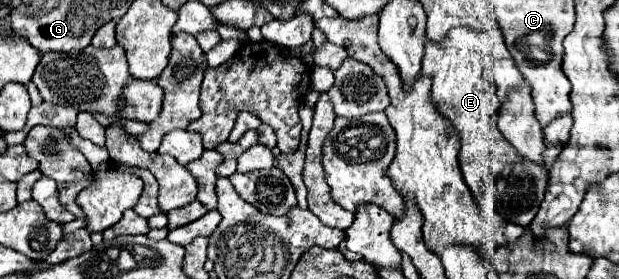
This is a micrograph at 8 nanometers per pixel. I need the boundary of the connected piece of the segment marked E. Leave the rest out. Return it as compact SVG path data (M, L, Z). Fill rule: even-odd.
M455 27L439 43L429 39L425 41L421 73L433 77L433 103L457 129L457 137L461 141L459 165L463 179L473 193L473 199L477 203L495 203L495 209L503 219L525 227L533 221L533 215L537 215L549 181L549 171L545 171L545 167L539 163L523 159L521 155L517 159L515 149L503 139L497 127L497 85L483 67L487 65L485 59L489 55L491 39L487 33L469 27Z

